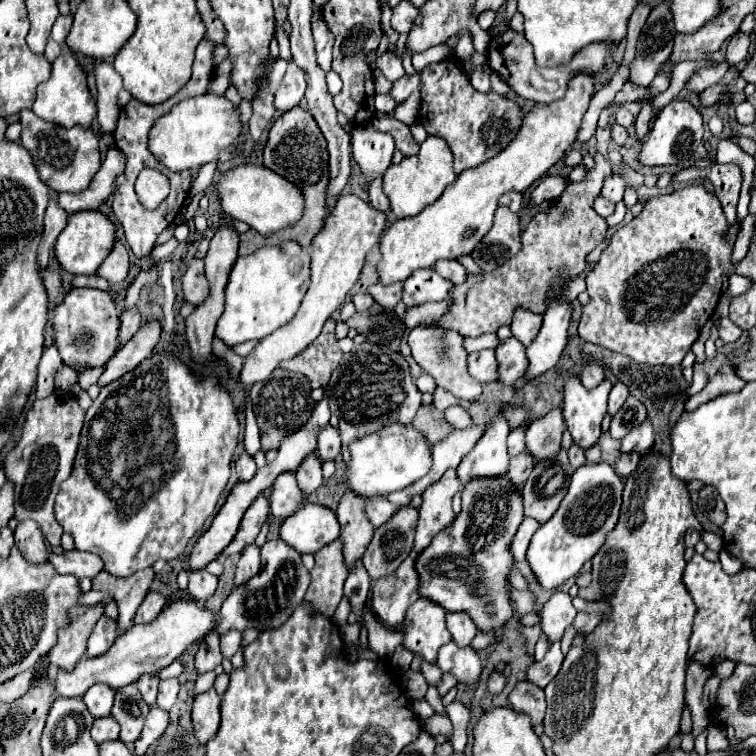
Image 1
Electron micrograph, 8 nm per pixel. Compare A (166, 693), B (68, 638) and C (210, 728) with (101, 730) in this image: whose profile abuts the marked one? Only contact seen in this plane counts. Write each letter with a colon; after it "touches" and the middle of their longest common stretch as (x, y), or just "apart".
A: apart
B: apart
C: apart

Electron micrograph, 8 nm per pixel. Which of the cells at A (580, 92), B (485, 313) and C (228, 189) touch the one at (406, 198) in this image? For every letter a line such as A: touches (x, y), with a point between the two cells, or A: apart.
A: touches (428, 204)
B: apart
C: apart

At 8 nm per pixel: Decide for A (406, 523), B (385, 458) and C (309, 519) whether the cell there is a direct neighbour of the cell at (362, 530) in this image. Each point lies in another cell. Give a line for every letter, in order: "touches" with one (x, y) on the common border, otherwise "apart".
A: touches (369, 542)
B: touches (356, 494)
C: touches (339, 523)

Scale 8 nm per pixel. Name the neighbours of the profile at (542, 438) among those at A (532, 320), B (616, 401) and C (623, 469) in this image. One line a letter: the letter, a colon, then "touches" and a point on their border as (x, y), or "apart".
A: apart
B: apart
C: apart

